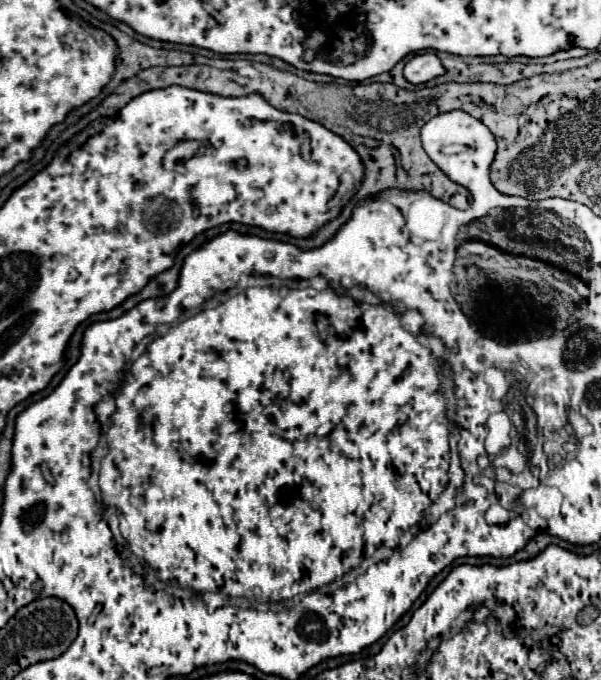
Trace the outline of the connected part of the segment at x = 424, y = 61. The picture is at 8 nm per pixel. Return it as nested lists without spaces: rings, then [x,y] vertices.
[[[417,54],[405,64],[405,80],[411,84],[425,84],[443,74],[445,68],[435,54]]]

